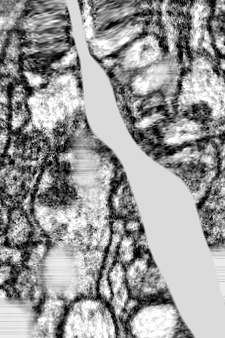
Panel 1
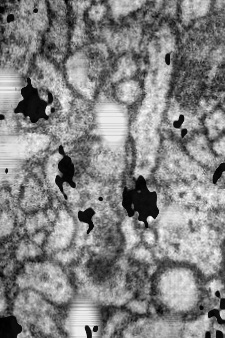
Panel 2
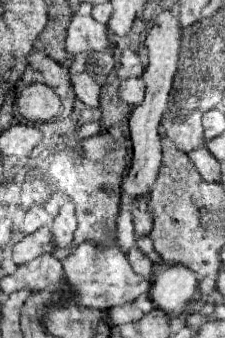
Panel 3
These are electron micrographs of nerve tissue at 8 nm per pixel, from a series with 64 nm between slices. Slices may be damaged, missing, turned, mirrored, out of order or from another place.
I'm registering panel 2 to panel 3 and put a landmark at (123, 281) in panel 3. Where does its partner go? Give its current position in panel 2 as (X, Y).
(124, 280)

